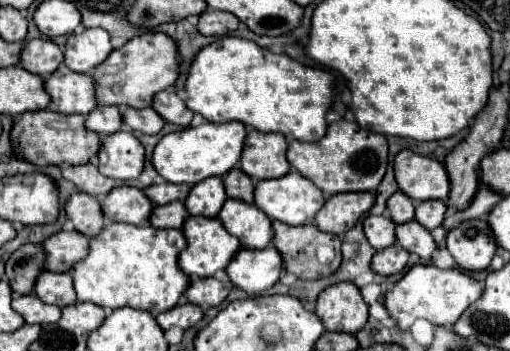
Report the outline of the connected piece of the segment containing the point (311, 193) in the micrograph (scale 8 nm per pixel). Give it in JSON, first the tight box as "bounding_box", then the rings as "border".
{"bounding_box":[253,170,325,226],"border":[[[291,170],[281,178],[255,182],[255,202],[253,204],[261,212],[265,212],[267,218],[271,218],[271,220],[279,220],[279,222],[285,222],[289,226],[299,226],[299,224],[313,220],[313,216],[325,204],[325,196],[319,188],[315,188],[315,184],[311,180],[299,176],[299,172]]]}

